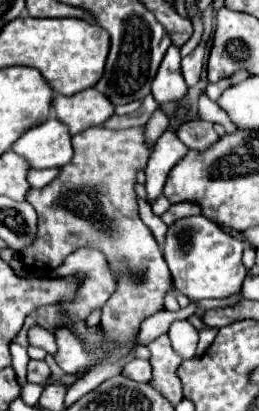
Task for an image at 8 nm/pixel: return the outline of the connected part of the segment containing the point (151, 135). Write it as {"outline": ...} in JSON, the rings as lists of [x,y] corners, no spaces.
{"outline":[[[159,106],[146,125],[145,137],[149,146],[155,144],[155,141],[157,141],[161,134],[166,130],[168,123],[169,121],[166,115]]]}

